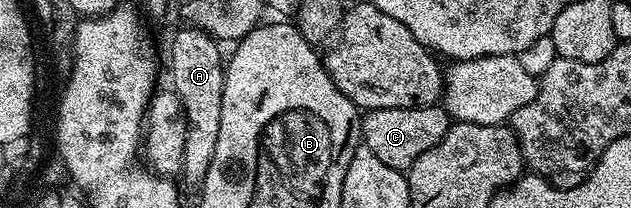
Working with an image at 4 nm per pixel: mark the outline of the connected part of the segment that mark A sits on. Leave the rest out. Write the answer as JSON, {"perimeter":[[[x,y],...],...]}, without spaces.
{"perimeter":[[[180,26],[172,36],[172,57],[168,60],[168,68],[172,71],[171,91],[176,93],[182,102],[184,113],[188,119],[186,130],[186,154],[184,155],[183,179],[188,179],[193,186],[203,184],[206,172],[210,170],[210,158],[214,158],[214,146],[218,146],[218,122],[222,122],[222,90],[224,89],[225,57],[220,57],[220,48],[211,40],[209,33],[203,28]]]}

